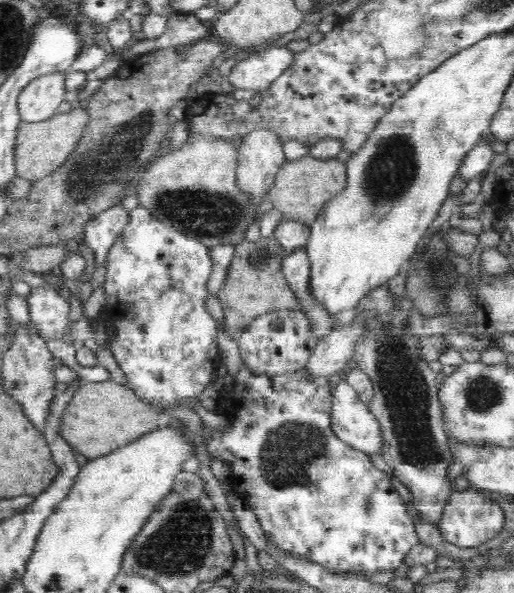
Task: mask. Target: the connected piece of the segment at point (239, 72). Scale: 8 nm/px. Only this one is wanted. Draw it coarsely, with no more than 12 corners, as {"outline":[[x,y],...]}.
{"outline":[[281,43],[241,60],[225,80],[262,93],[294,64]]}

